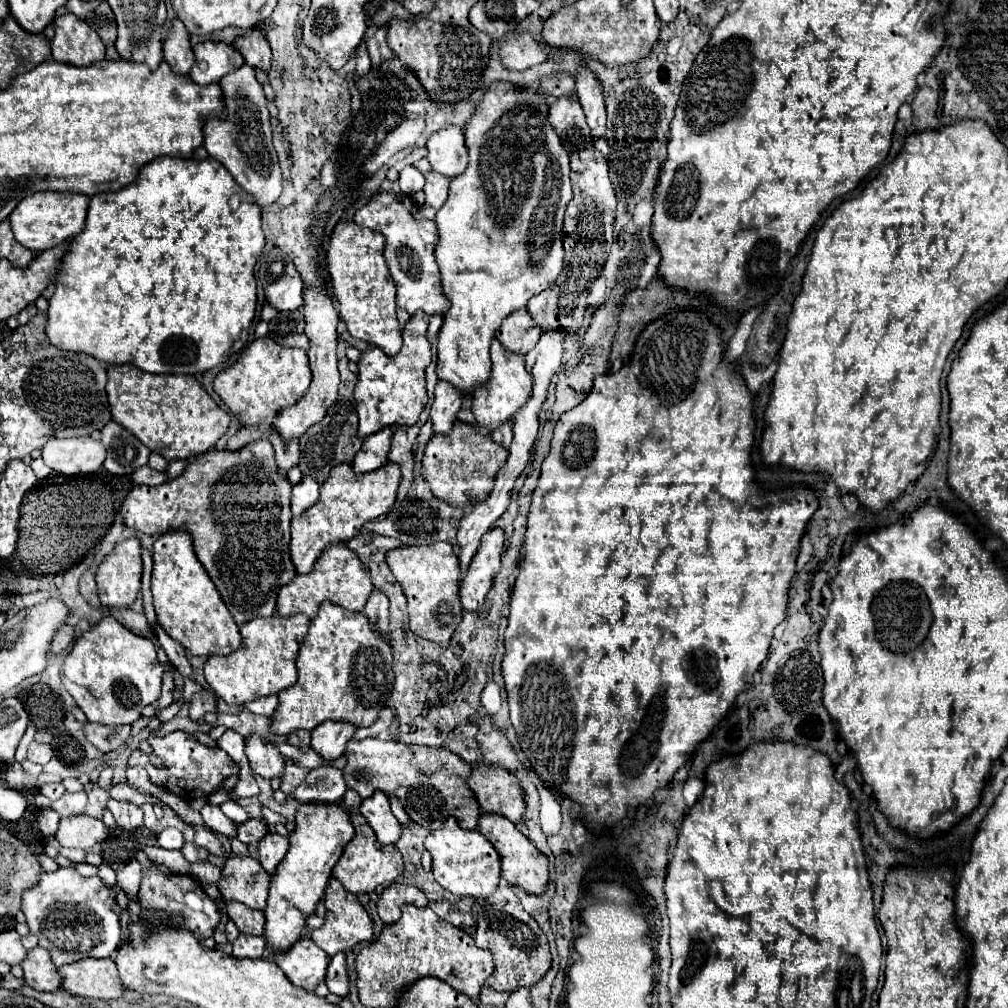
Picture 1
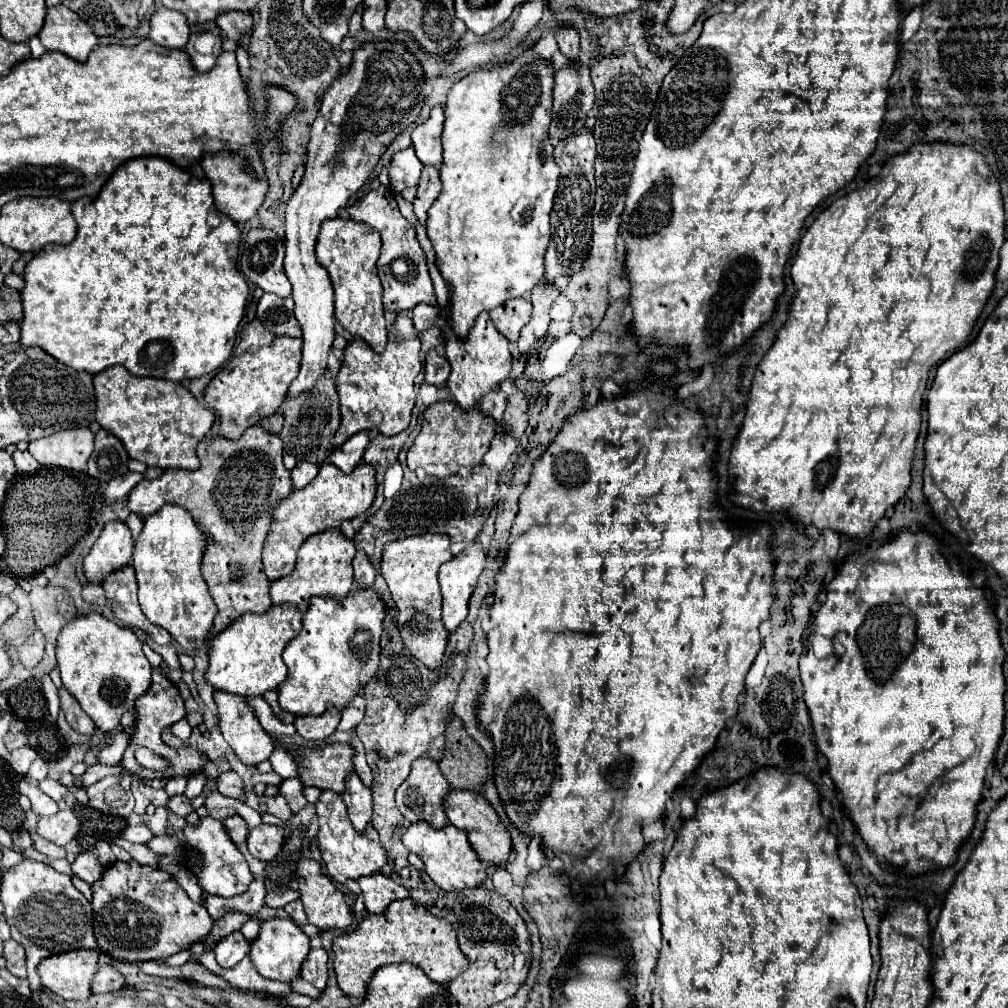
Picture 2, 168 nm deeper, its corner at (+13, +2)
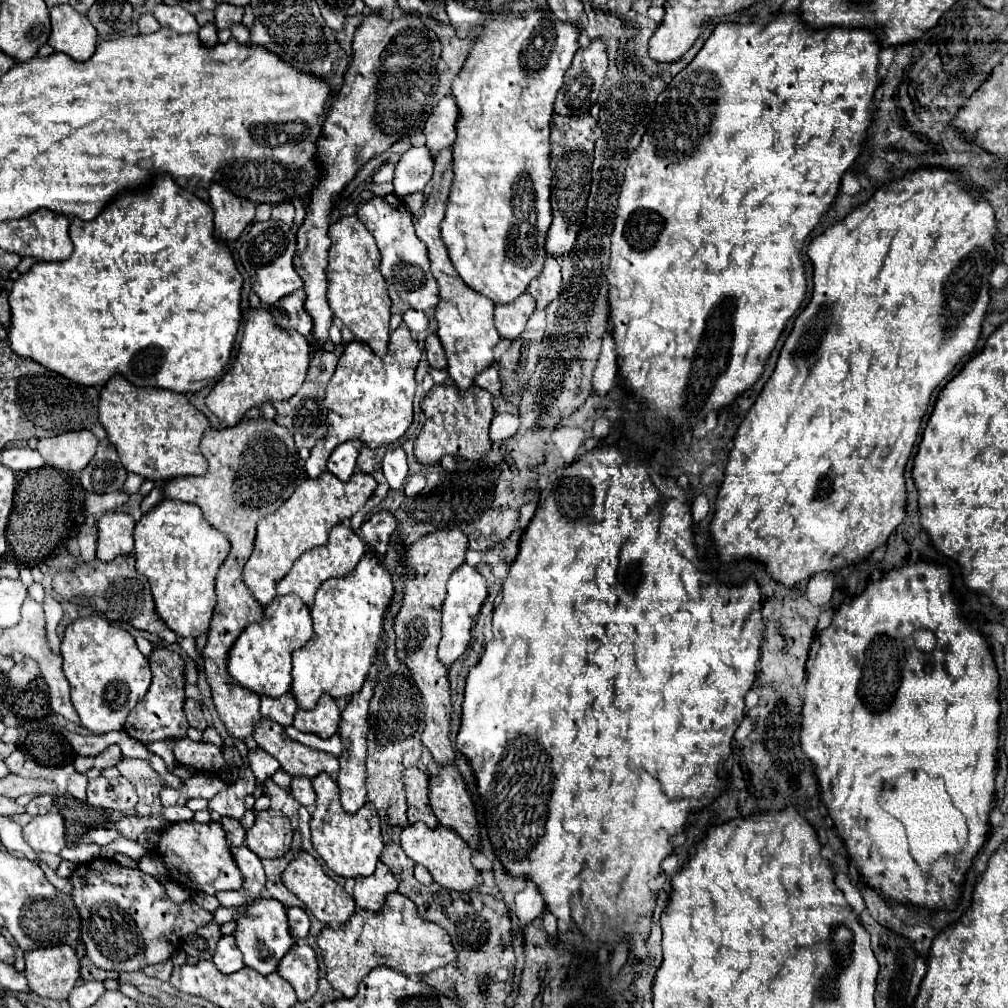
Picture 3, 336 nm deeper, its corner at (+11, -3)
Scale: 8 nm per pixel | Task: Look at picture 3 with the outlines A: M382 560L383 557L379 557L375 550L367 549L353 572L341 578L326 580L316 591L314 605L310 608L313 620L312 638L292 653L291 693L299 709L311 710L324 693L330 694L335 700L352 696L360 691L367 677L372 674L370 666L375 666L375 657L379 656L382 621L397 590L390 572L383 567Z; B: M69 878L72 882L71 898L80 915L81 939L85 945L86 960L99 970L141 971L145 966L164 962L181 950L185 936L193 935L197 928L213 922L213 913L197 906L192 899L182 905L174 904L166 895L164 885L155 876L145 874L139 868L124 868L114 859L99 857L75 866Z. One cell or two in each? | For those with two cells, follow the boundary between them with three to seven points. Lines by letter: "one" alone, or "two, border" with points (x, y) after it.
A: one
B: one

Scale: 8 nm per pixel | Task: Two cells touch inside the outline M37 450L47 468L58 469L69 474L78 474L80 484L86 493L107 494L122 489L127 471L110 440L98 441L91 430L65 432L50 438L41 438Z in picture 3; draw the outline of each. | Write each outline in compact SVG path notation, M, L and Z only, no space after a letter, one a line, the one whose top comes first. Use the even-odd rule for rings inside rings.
M85 429L41 438L37 443L37 450L47 468L79 474L96 455L98 443L93 432Z
M105 439L99 441L96 455L78 477L86 493L107 494L122 489L127 471L120 462L116 448Z

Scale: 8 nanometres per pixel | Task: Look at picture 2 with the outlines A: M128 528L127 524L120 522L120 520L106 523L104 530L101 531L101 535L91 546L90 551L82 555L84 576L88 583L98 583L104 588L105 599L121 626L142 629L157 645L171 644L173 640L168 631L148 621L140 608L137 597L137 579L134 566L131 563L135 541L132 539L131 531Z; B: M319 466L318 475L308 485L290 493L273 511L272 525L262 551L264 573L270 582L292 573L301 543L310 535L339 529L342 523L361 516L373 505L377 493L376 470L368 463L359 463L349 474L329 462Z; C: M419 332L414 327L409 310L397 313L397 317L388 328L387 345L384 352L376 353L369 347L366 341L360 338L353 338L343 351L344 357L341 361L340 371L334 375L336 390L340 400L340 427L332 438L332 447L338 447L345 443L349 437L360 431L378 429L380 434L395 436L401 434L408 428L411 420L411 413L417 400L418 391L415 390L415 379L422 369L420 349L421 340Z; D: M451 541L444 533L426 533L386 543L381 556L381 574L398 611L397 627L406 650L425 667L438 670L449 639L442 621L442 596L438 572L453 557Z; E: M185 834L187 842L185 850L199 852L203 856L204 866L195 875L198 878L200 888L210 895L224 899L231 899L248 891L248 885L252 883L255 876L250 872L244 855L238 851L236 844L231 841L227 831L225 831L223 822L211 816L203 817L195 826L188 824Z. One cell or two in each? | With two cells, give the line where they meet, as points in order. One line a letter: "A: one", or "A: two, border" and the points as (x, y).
A: two, border (130, 563), (112, 572), (101, 585)
B: one
C: one
D: one
E: one

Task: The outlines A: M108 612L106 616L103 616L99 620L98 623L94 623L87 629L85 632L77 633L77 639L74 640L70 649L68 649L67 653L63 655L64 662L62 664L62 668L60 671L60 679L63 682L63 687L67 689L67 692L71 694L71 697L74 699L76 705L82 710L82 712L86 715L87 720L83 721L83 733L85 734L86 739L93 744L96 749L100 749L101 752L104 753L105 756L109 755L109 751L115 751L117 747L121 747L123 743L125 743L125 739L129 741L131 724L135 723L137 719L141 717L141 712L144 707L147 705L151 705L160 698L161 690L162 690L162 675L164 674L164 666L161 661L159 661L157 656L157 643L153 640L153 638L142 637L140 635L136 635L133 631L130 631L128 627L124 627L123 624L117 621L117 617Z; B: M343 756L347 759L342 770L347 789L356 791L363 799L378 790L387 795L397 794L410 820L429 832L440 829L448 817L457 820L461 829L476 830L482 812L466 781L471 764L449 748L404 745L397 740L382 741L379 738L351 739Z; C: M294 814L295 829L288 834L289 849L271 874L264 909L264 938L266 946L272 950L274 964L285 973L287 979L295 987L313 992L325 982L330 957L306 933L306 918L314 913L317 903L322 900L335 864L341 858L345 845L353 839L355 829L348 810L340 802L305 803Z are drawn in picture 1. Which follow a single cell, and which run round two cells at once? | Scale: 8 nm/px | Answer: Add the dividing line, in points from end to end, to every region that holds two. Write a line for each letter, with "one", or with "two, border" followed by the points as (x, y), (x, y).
A: two, border (87, 720), (102, 724), (128, 724), (130, 726)
B: one
C: two, border (305, 933), (284, 951), (276, 952), (272, 955)

